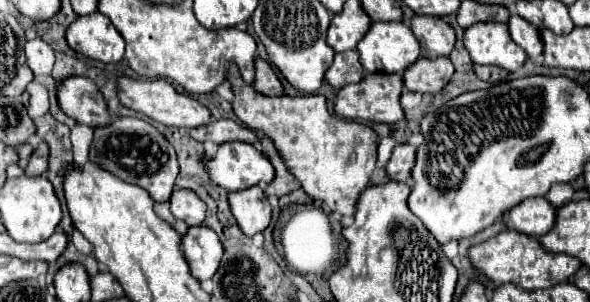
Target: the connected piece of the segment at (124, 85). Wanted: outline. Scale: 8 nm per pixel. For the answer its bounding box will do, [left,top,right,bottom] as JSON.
[118,78,210,128]

